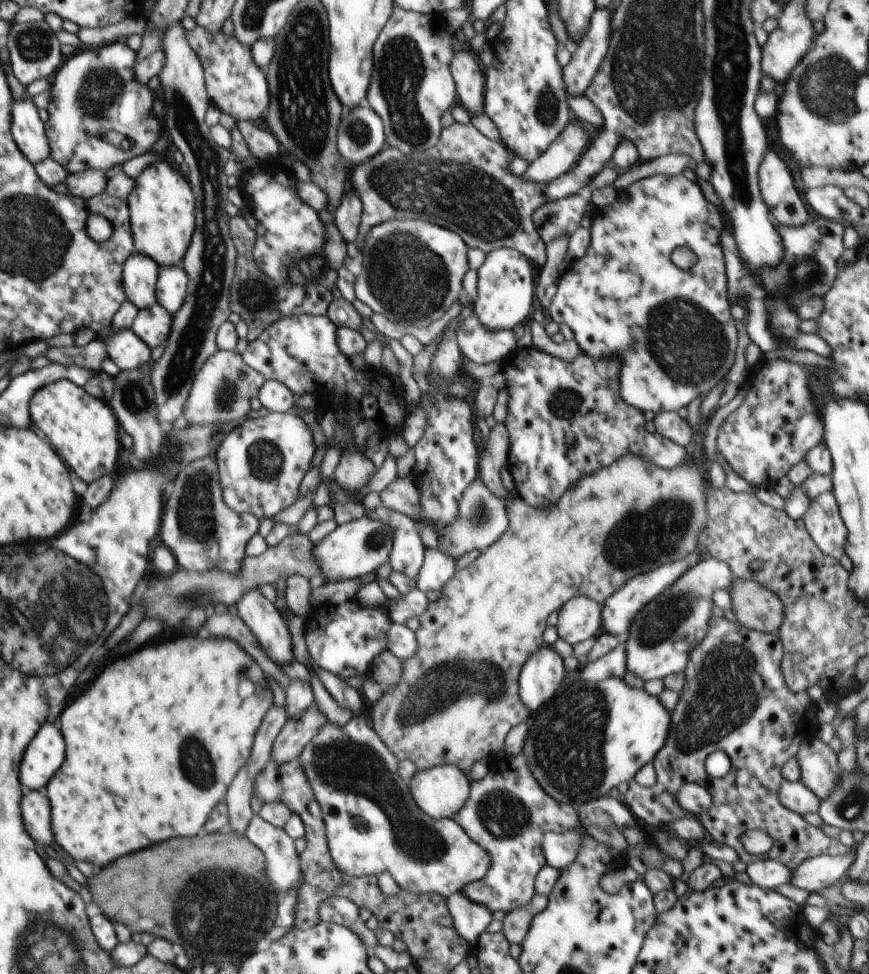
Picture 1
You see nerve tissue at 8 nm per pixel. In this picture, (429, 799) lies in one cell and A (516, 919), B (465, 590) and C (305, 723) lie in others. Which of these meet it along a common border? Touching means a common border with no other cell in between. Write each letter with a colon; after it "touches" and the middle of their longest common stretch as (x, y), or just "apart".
A: apart
B: touches (446, 764)
C: apart

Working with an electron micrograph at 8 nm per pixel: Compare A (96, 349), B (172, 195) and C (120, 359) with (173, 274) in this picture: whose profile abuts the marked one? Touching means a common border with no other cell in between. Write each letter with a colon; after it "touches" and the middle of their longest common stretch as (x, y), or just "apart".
A: apart
B: touches (169, 266)
C: apart

